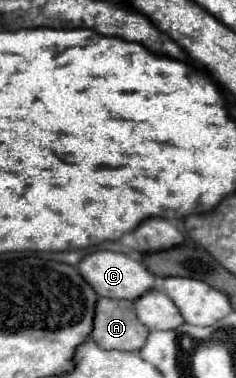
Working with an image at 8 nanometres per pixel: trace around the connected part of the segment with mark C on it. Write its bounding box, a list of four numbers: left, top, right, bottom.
[78,251,156,301]

